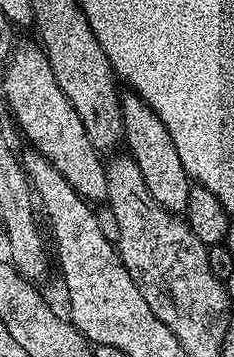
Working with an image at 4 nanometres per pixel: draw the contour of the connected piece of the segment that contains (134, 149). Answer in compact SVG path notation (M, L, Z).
M123 92L121 99L124 145L129 157L140 169L148 193L160 207L166 208L170 213L185 214L192 182L190 176L184 171L184 163L180 163L180 154L176 151L176 143L172 143L172 135L168 135L168 127L160 123L156 111L152 111L152 107L146 105L137 93Z

